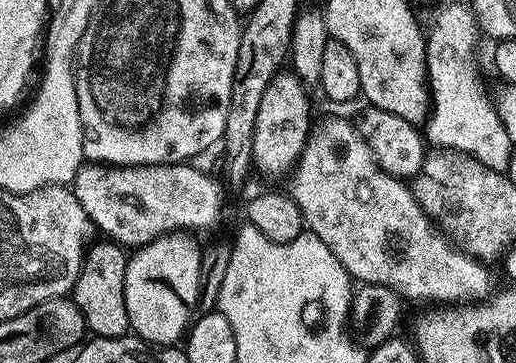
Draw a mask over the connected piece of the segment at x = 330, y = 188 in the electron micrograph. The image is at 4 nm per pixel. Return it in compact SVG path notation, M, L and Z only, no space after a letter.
M333 117L321 130L312 132L309 142L301 152L292 170L293 202L299 207L301 220L308 232L314 233L343 263L350 278L361 285L391 287L409 301L453 301L449 303L481 303L490 296L493 281L484 264L475 257L468 257L437 228L433 220L419 207L413 190L400 177L393 177L371 155L371 147L359 135L352 120Z

